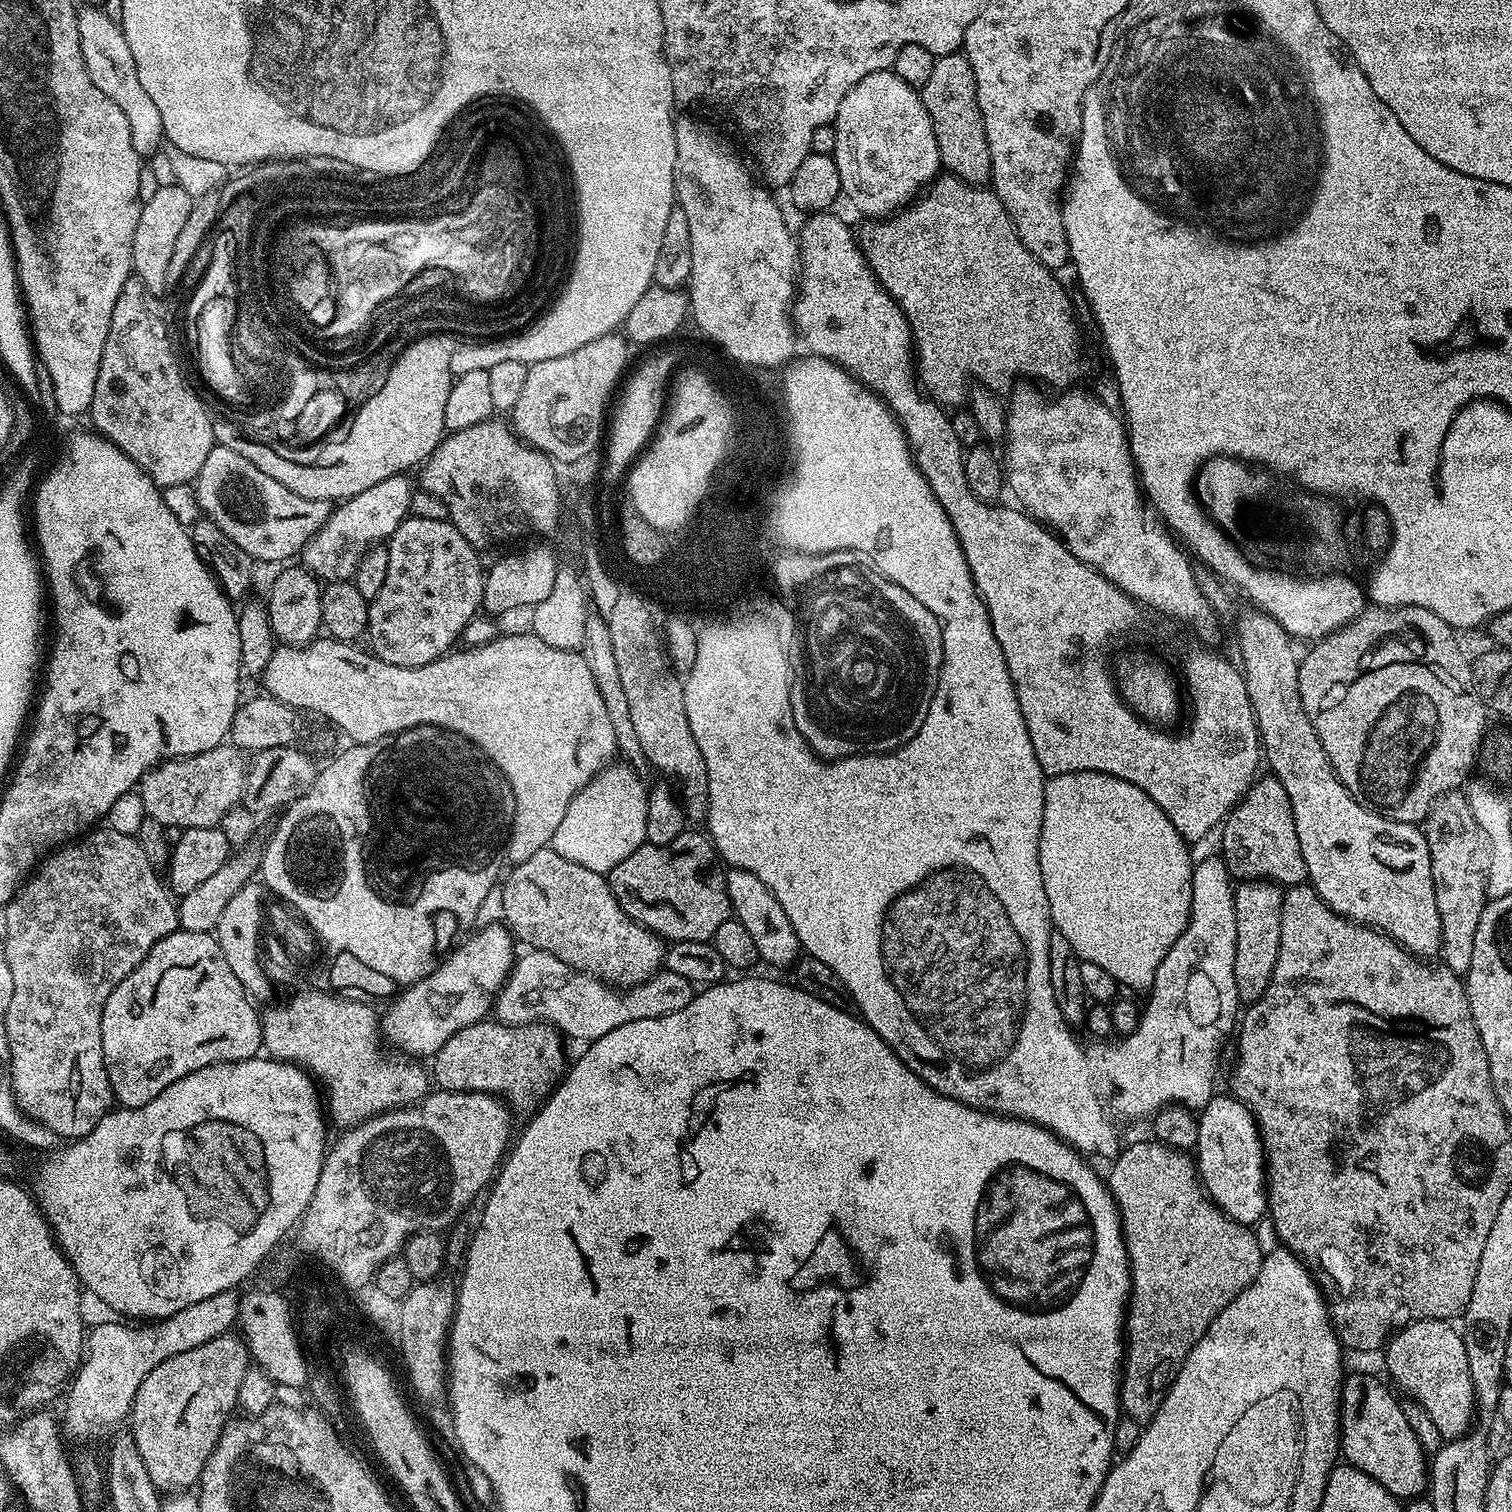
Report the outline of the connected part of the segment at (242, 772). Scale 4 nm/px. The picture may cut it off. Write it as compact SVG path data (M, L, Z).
M225 742L202 754L183 756L157 764L140 779L138 791L146 815L162 822L165 828L214 828L230 809L243 801L247 774L245 753L235 745Z

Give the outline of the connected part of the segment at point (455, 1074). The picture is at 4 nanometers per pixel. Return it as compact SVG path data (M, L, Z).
M485 1018L458 1030L431 1057L430 1076L437 1089L488 1092L503 1098L516 1112L531 1113L552 1095L566 1071L564 1044L560 1040L564 1041L561 1033L547 1023L516 1027Z

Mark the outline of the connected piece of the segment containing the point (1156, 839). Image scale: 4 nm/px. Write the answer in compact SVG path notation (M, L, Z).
M1075 772L1074 774L1053 776L1045 783L1042 834L1040 835L1040 865L1042 866L1042 882L1046 886L1046 898L1050 902L1050 914L1052 915L1055 931L1070 942L1070 945L1074 948L1074 954L1081 962L1094 962L1094 966L1102 966L1102 970L1106 970L1106 974L1110 974L1110 978L1114 978L1117 985L1124 987L1125 984L1132 992L1147 994L1152 991L1154 974L1158 974L1158 966L1162 966L1162 958L1166 958L1170 946L1174 946L1174 942L1178 942L1178 938L1188 925L1190 910L1192 909L1192 865L1194 863L1194 856L1188 853L1188 848L1190 848L1189 841L1183 840L1178 834L1178 830L1174 830L1174 822L1170 822L1170 818L1166 818L1162 806L1158 806L1158 802L1154 802L1154 798L1150 798L1150 794L1146 794L1146 790L1138 790L1138 786L1130 786L1130 782L1122 782L1122 778L1114 778L1110 774L1098 774L1097 772Z

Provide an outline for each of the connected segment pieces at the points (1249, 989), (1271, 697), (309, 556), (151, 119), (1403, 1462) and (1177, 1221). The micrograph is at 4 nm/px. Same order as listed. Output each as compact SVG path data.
M1243 881L1235 889L1238 937L1234 966L1235 986L1237 999L1241 1003L1249 1004L1265 993L1277 962L1278 946L1281 942L1283 891L1271 881Z
M1248 606L1245 612L1235 613L1236 644L1240 647L1239 667L1244 674L1246 694L1256 715L1256 729L1260 731L1262 756L1270 767L1271 775L1282 782L1282 790L1290 798L1294 810L1294 826L1298 842L1302 846L1302 858L1306 858L1308 880L1316 893L1339 916L1346 916L1357 924L1367 924L1389 936L1405 952L1421 958L1432 958L1440 950L1442 942L1442 918L1438 916L1438 898L1434 898L1434 878L1430 870L1430 850L1423 831L1417 825L1391 820L1372 811L1367 804L1356 800L1342 786L1336 772L1322 750L1322 742L1302 706L1302 694L1298 690L1300 660L1292 649L1293 637L1279 622Z
M407 475L391 476L370 490L350 497L339 506L333 507L332 517L318 530L318 534L307 544L302 553L303 567L307 568L317 580L331 582L334 580L352 580L360 559L370 549L383 545L392 537L394 530L410 515L410 500L414 484Z
M81 7L78 12L78 34L90 82L94 82L94 86L98 86L98 90L102 90L102 94L106 94L110 102L116 103L118 110L126 114L126 122L130 124L130 142L134 142L137 154L142 158L155 156L166 140L162 114L158 114L158 106L150 99L150 94L146 94L142 82L138 82L134 56L130 54L130 42L126 42L124 29L108 17L103 7Z
M1368 1374L1345 1377L1340 1402L1341 1453L1352 1467L1374 1478L1390 1495L1407 1502L1429 1487L1430 1460L1418 1438L1414 1438L1410 1422L1406 1422L1401 1401L1392 1397L1393 1389L1385 1384Z
M1155 1138L1140 1140L1137 1144L1121 1147L1118 1155L1111 1161L1112 1169L1106 1172L1106 1183L1108 1192L1112 1195L1112 1200L1116 1203L1116 1211L1120 1213L1120 1229L1124 1231L1124 1245L1128 1251L1128 1262L1132 1270L1132 1290L1128 1294L1128 1307L1126 1309L1126 1347L1124 1359L1122 1361L1122 1379L1120 1382L1120 1407L1123 1415L1134 1421L1135 1424L1145 1425L1152 1421L1158 1406L1164 1401L1164 1395L1168 1393L1168 1388L1174 1382L1178 1370L1182 1370L1182 1362L1190 1350L1210 1330L1210 1322L1246 1290L1254 1282L1254 1278L1260 1269L1262 1253L1256 1241L1255 1231L1249 1225L1239 1224L1237 1220L1232 1220L1221 1208L1217 1208L1216 1203L1206 1195L1204 1185L1200 1183L1200 1174L1196 1171L1196 1161L1187 1152L1179 1152L1177 1148L1171 1148L1161 1144Z

